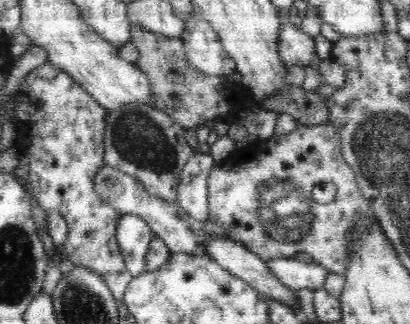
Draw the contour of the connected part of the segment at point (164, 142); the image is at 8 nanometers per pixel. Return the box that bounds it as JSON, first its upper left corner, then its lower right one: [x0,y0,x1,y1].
[103,103,196,203]

